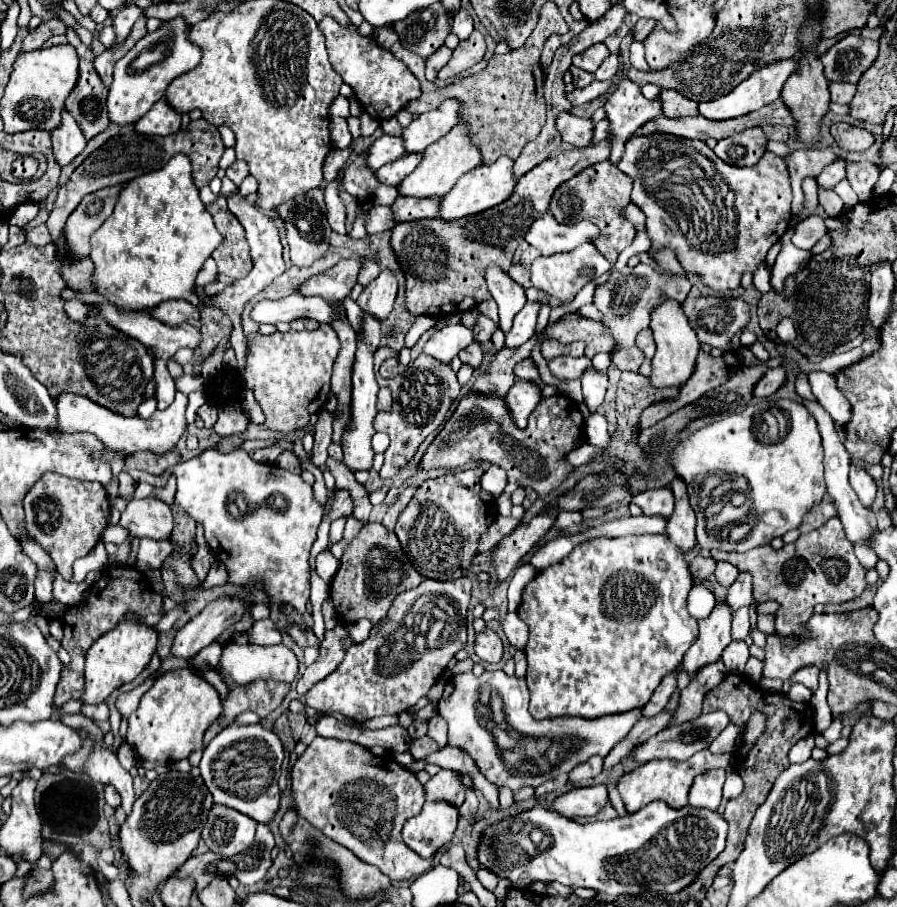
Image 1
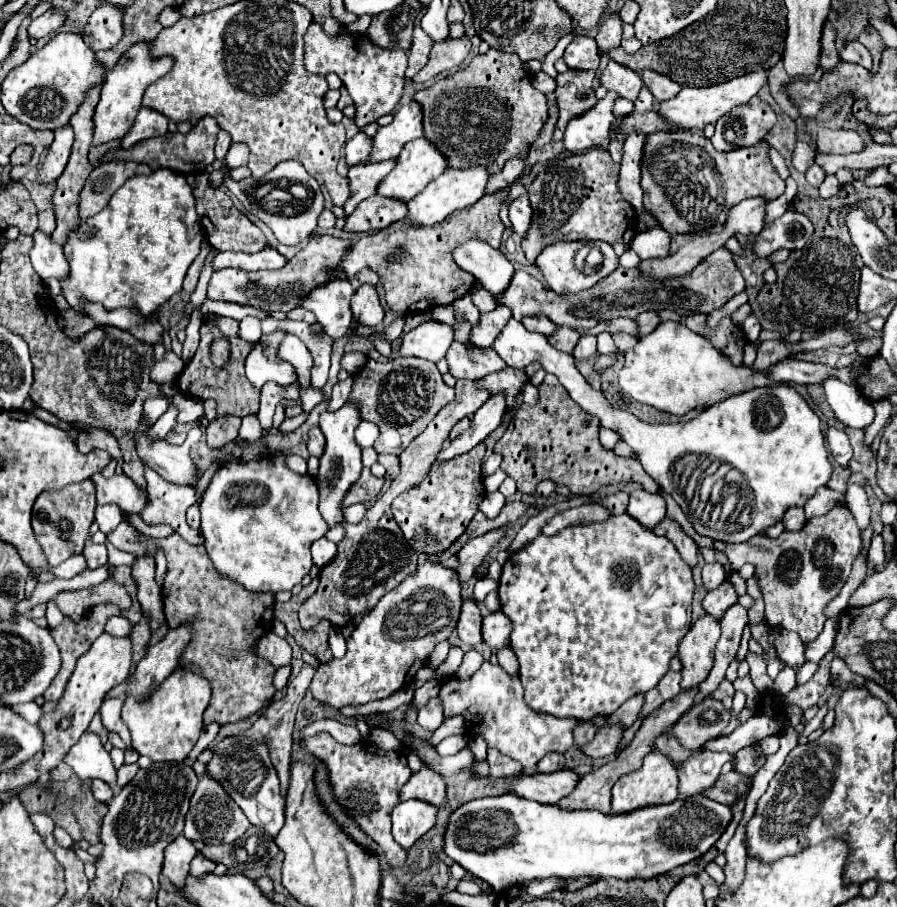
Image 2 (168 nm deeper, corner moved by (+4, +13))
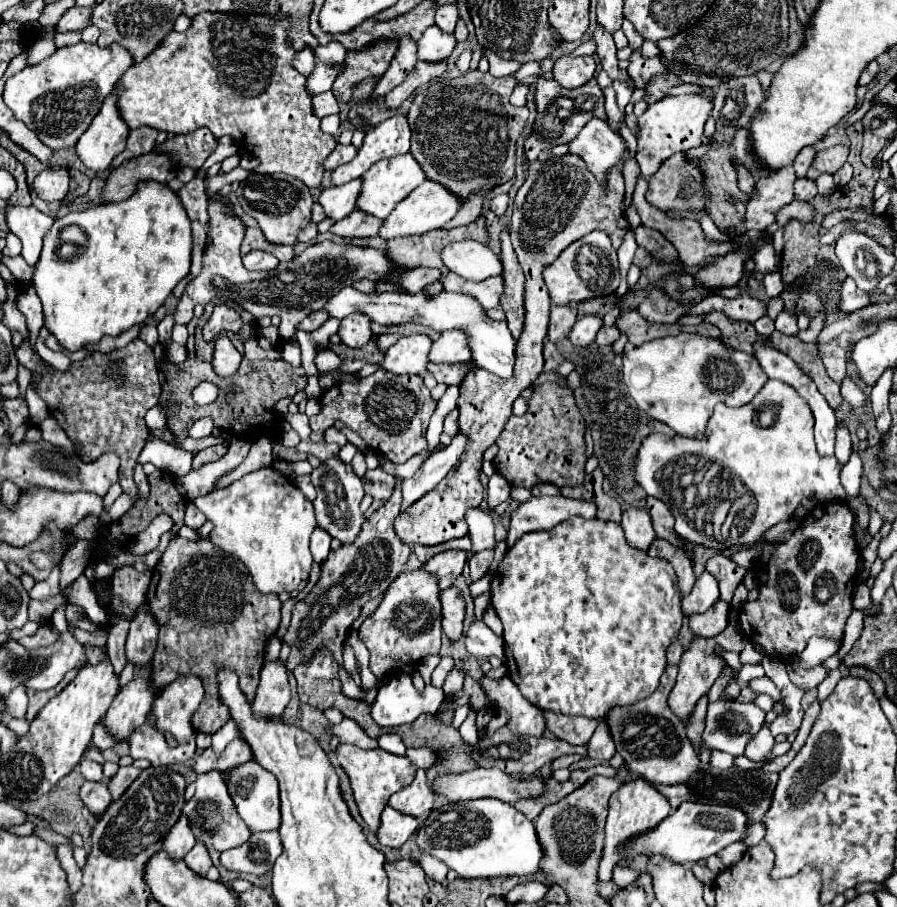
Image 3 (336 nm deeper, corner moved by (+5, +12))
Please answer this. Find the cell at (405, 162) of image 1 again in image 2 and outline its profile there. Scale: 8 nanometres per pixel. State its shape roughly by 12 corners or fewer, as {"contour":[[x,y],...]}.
{"contour":[[395,160],[355,164],[349,168],[351,194],[343,204],[345,216],[367,196]]}

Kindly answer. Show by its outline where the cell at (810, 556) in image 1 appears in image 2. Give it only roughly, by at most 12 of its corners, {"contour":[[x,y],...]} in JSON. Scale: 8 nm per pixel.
{"contour":[[665,492],[699,548],[747,562],[765,624],[813,642],[861,546],[847,506],[801,532],[743,544],[699,536]]}

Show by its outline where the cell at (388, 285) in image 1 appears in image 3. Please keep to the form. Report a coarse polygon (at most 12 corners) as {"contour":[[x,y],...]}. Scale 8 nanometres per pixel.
{"contour":[[364,313],[340,321],[338,335],[348,347],[364,347],[372,323]]}

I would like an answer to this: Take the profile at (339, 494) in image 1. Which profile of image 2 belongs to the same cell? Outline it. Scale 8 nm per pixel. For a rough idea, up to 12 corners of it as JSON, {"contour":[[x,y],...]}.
{"contour":[[363,468],[343,506],[371,502],[379,496],[385,478]]}

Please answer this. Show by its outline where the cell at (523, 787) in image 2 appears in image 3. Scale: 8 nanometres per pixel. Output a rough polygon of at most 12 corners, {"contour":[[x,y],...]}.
{"contour":[[502,769],[440,775],[448,801],[494,797],[510,805],[540,797],[546,777],[516,779]]}

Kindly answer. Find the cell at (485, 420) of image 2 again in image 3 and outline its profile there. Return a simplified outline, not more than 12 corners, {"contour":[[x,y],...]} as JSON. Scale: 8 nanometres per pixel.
{"contour":[[458,433],[404,481],[402,511],[432,491],[470,441]]}

